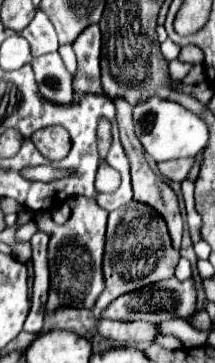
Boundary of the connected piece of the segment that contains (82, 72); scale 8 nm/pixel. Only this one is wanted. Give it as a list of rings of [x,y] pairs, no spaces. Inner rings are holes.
[[[98,24],[84,30],[74,40],[72,48],[74,48],[76,60],[78,60],[78,74],[76,74],[76,80],[74,80],[74,96],[84,96],[88,92],[102,94],[102,86],[100,86],[100,28],[98,28]]]

